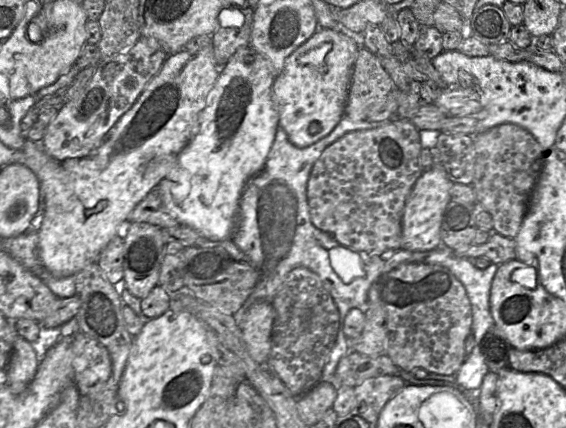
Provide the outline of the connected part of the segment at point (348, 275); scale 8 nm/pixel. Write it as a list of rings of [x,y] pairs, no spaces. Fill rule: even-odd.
[[[343,116],[333,131],[318,142],[306,148],[293,145],[285,130],[279,126],[264,168],[247,183],[239,204],[238,222],[231,237],[233,243],[246,255],[259,272],[259,280],[245,300],[242,307],[233,314],[239,324],[246,310],[257,302],[271,302],[276,291],[287,274],[296,267],[305,267],[316,273],[330,293],[339,313],[339,328],[337,339],[323,368],[322,381],[335,381],[335,372],[340,360],[350,351],[350,342],[342,331],[343,321],[353,308],[364,308],[367,304],[368,291],[381,275],[391,271],[401,264],[426,263],[446,267],[464,286],[472,309],[472,330],[475,346],[466,357],[455,376],[439,377],[439,381],[456,382],[463,391],[478,391],[488,368],[480,343],[486,332],[495,325],[490,311],[490,290],[498,265],[491,263],[485,269],[478,269],[466,258],[458,257],[452,250],[441,245],[429,251],[408,251],[404,249],[387,250],[380,255],[369,255],[365,252],[356,253],[359,256],[354,264],[341,268],[341,273],[347,281],[343,281],[330,264],[329,250],[343,247],[331,235],[316,228],[310,218],[307,201],[307,182],[317,159],[323,151],[345,134],[359,130],[369,130],[384,122],[359,121],[354,122]]]

